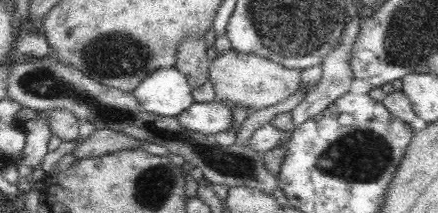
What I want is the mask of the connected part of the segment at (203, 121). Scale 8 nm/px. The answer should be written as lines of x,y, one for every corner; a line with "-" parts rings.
193,103
181,111
175,120
181,127
189,131
204,133
206,136
211,133
221,133
231,127
231,111
223,103

